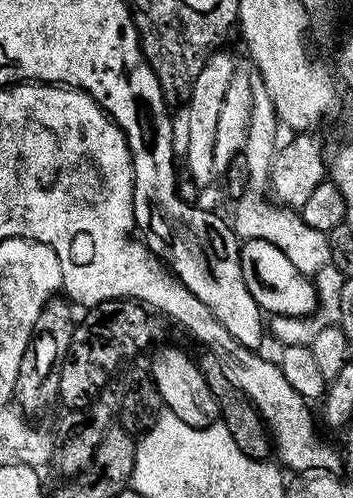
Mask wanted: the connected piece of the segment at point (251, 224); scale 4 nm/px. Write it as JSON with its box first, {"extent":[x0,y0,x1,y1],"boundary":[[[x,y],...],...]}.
{"extent":[231,75,332,275],"boundary":[[[255,75],[250,78],[250,87],[252,88],[250,123],[246,143],[242,149],[242,156],[247,161],[249,168],[249,183],[247,183],[245,193],[236,198],[235,219],[231,221],[232,229],[234,234],[241,239],[257,238],[269,241],[279,248],[300,273],[314,275],[332,262],[328,234],[307,225],[296,210],[276,205],[268,199],[269,172],[271,160],[277,152],[279,122],[269,91],[260,76]]]}

